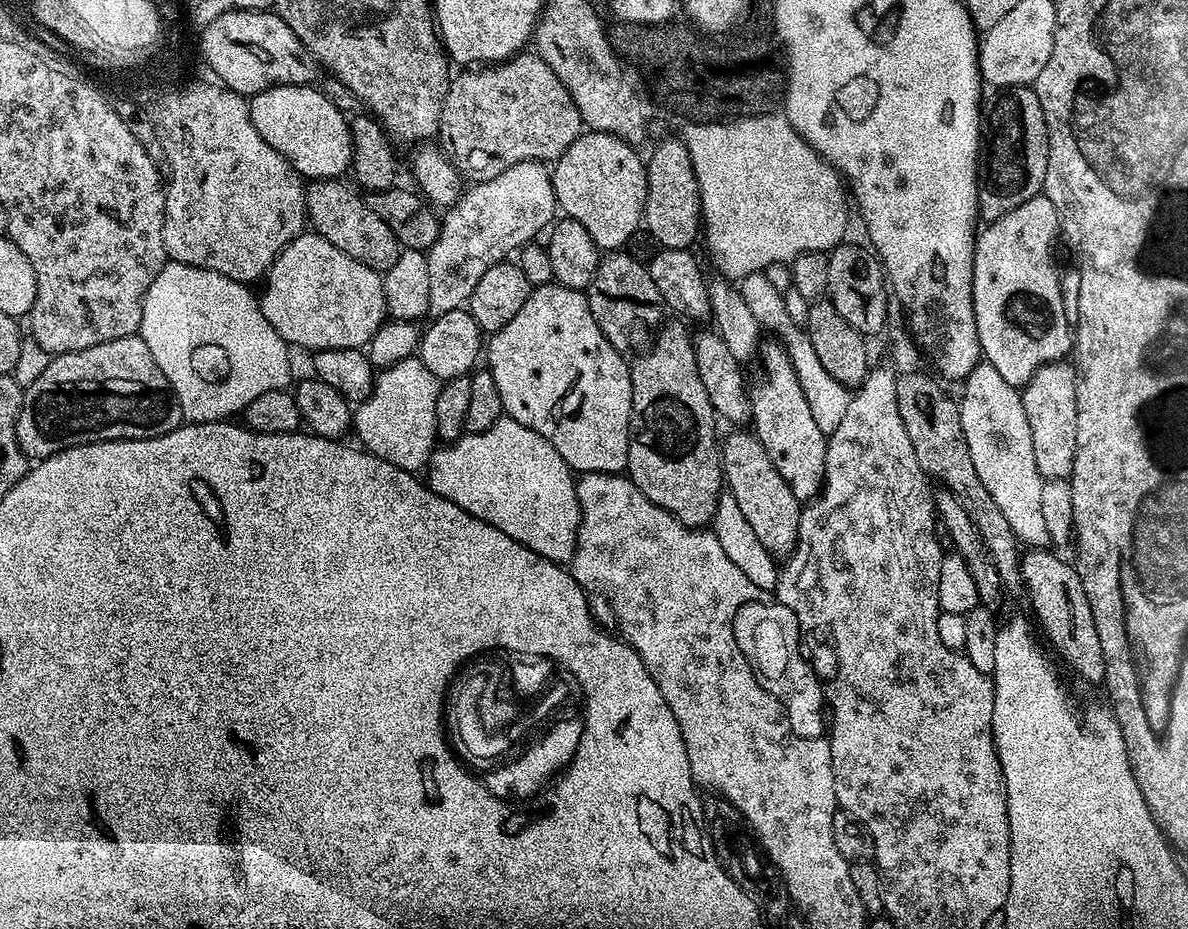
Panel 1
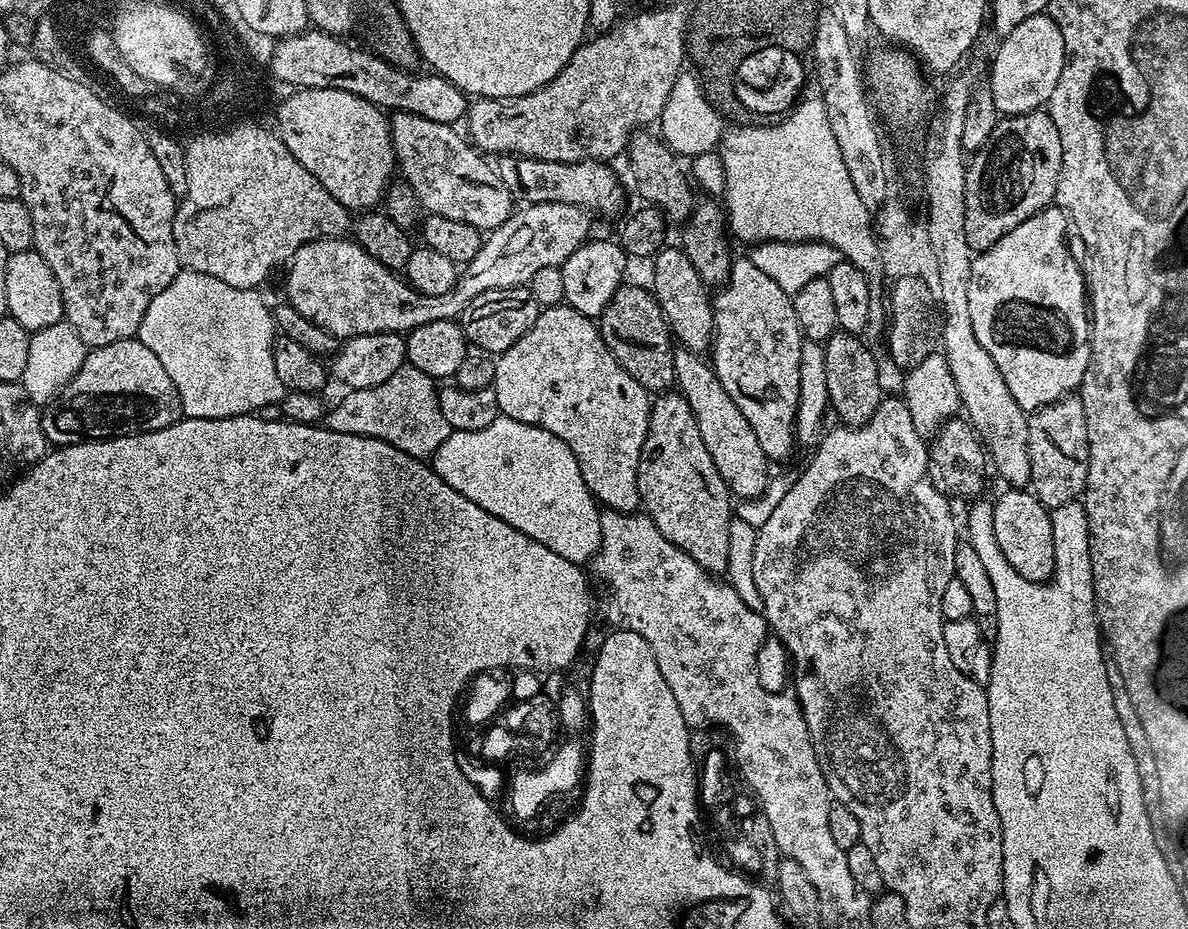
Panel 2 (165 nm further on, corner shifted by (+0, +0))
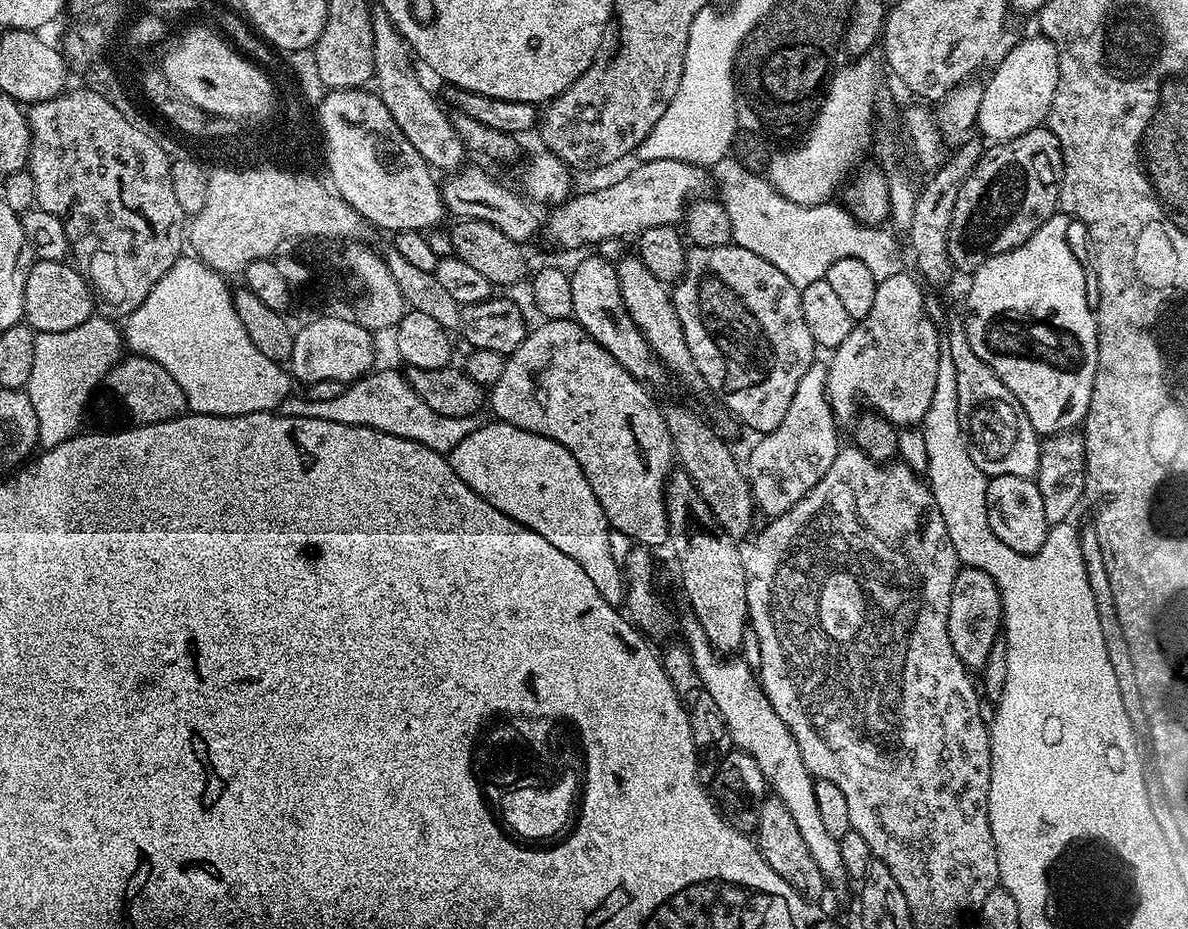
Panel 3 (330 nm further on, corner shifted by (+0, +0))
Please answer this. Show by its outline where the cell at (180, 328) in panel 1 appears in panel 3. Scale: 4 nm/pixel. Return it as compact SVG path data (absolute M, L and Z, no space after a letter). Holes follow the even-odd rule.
M181 255L146 294L142 306L126 317L122 335L127 347L137 356L158 362L182 386L192 412L241 416L279 409L293 391L293 377L250 342L236 313L233 289L224 283L225 277L203 260Z

